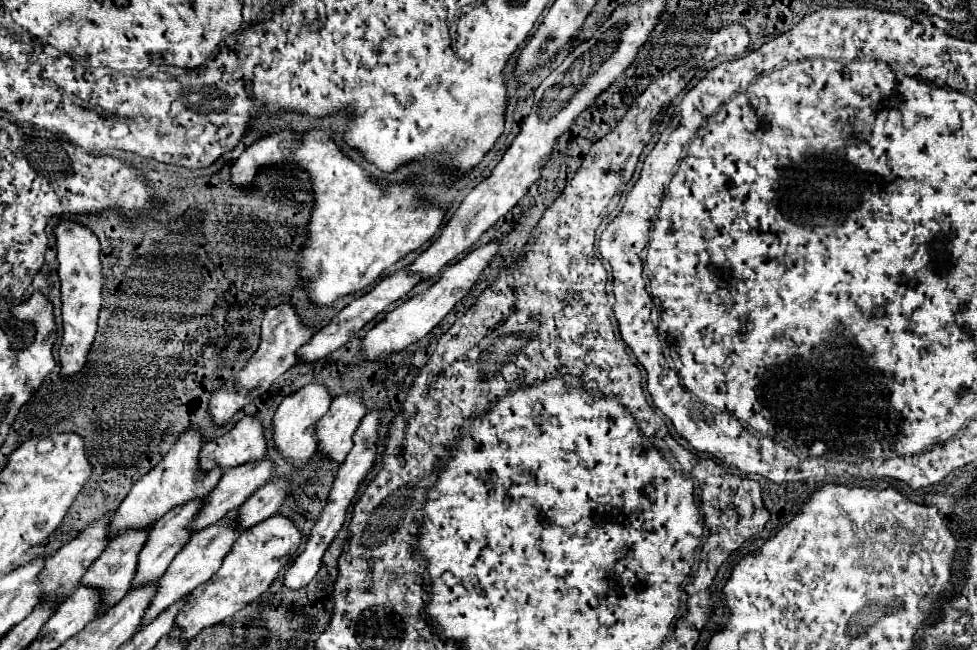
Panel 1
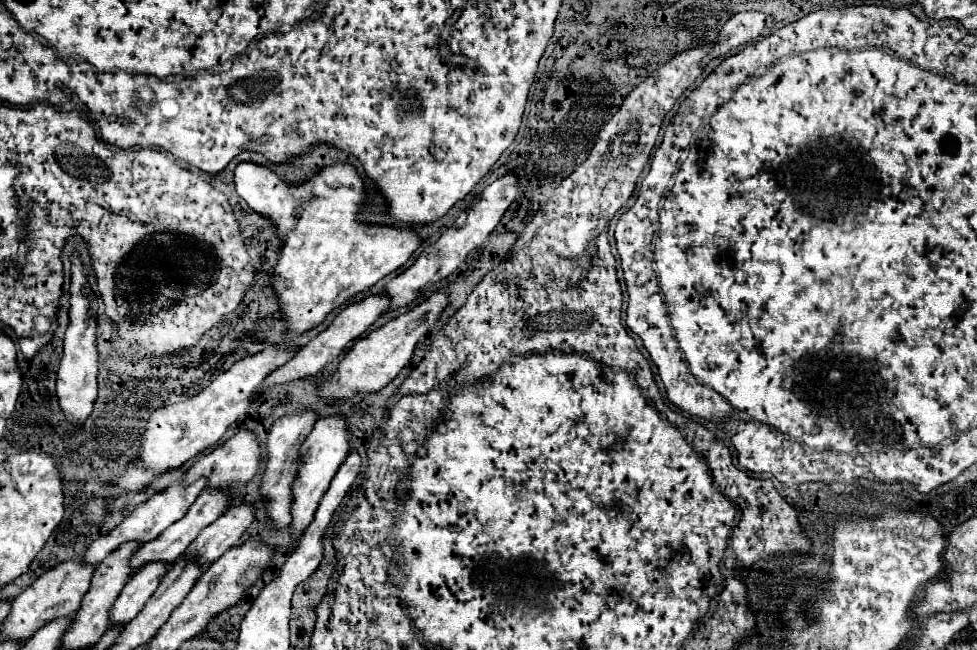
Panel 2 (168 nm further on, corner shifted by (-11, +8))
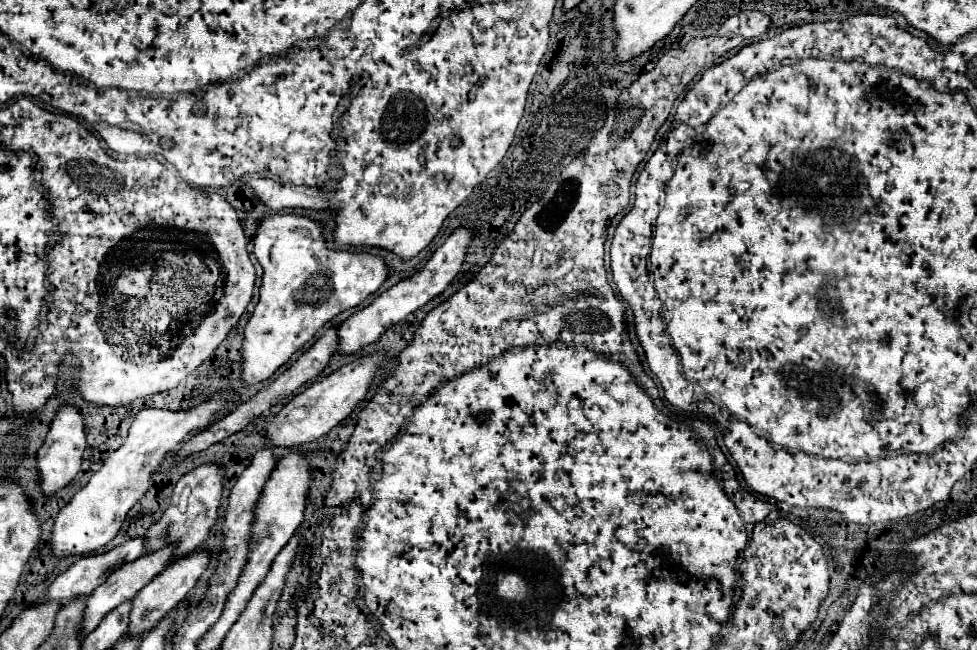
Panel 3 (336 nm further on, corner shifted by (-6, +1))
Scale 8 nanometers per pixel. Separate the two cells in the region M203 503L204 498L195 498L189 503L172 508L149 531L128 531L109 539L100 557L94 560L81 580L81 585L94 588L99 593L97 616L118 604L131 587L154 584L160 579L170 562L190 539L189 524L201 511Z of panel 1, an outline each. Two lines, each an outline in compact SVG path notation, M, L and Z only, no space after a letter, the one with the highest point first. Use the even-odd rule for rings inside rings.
M195 498L189 503L180 504L178 507L172 508L170 512L162 516L162 519L156 521L148 531L148 539L146 539L142 550L140 550L137 571L134 579L132 579L131 587L154 584L160 579L168 569L170 562L176 557L176 554L182 550L184 544L190 539L189 524L201 511L203 503L204 498Z
M128 531L109 539L108 545L104 548L100 557L94 560L90 569L82 577L81 585L94 588L99 593L99 610L97 616L112 608L131 589L131 582L137 571L137 562L140 550L142 550L148 531Z

